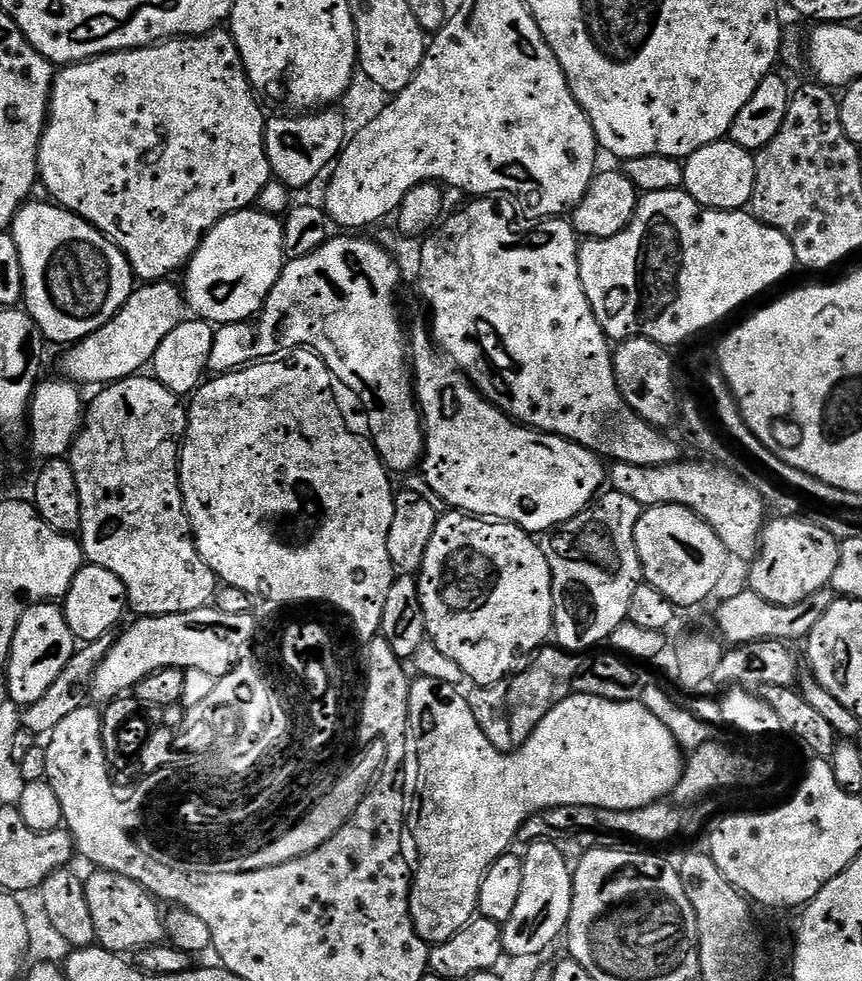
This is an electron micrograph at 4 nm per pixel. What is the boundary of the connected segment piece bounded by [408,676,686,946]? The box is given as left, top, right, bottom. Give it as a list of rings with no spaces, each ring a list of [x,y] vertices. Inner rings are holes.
[[[420,676],[409,683],[408,689],[410,690],[408,699],[410,736],[414,741],[415,751],[416,748],[420,751],[420,757],[416,760],[416,772],[420,775],[420,817],[416,820],[416,848],[420,851],[420,865],[417,863],[414,868],[410,910],[412,925],[415,926],[416,933],[429,946],[441,944],[454,938],[454,934],[458,934],[458,930],[465,928],[474,919],[478,912],[478,890],[482,886],[482,878],[486,878],[490,866],[494,866],[498,857],[509,851],[511,843],[517,840],[519,828],[530,817],[554,808],[586,808],[589,810],[605,808],[608,814],[636,812],[639,808],[659,805],[658,802],[663,796],[671,797],[675,793],[680,776],[684,773],[686,756],[676,735],[664,725],[653,709],[634,700],[603,700],[597,696],[575,694],[567,696],[565,700],[558,702],[550,709],[546,718],[542,718],[542,722],[538,722],[534,734],[530,734],[528,740],[523,741],[513,751],[500,752],[490,744],[486,735],[482,734],[482,729],[478,726],[478,721],[474,718],[474,713],[468,705],[467,695],[457,685],[438,682],[438,678]]]

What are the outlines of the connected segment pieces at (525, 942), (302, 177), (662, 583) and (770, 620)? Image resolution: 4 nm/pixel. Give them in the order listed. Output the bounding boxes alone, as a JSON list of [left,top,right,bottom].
[[502,840,573,955],[264,110,346,190],[636,504,730,610],[719,587,838,646]]

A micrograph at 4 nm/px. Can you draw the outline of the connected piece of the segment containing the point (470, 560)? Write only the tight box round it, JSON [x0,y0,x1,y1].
[418,510,554,687]

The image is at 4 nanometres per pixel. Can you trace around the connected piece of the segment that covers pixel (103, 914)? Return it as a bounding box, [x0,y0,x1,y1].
[84,870,165,954]

